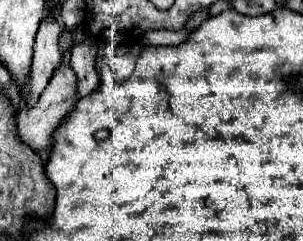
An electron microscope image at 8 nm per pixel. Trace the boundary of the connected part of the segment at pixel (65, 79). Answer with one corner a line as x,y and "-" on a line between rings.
60,65
54,71
48,87
44,89
44,95
40,97
40,103
36,103
36,107
32,107
32,109
20,109
18,111
16,121
18,121
18,135
22,137
22,141
28,143
34,151
46,149
50,145
50,139
52,139
54,129
60,125
60,121
76,105
76,101
78,101
76,91
78,91
78,79
76,79
76,73
74,73
72,65

